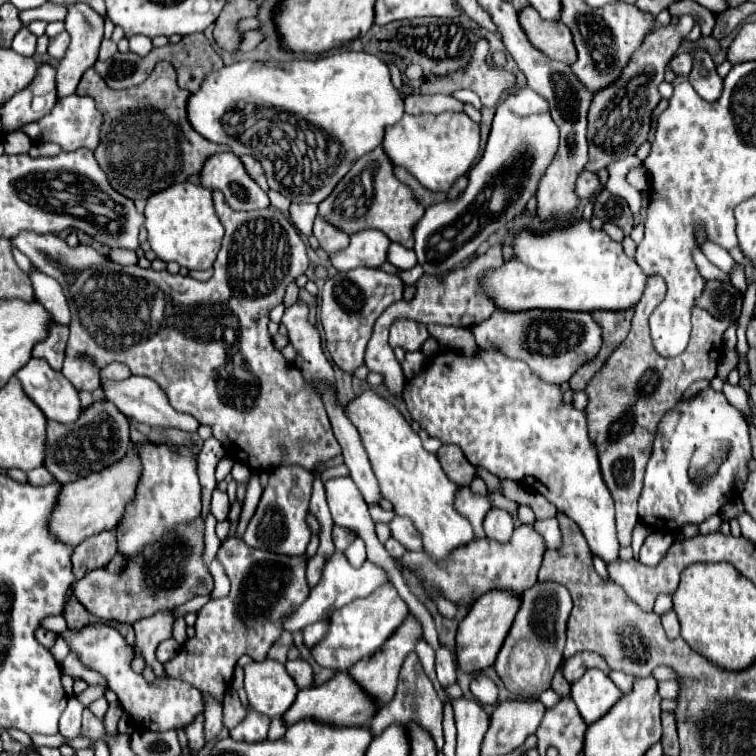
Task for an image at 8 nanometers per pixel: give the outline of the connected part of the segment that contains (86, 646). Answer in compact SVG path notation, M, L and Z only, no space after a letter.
M93 623L85 625L81 629L67 629L61 633L61 637L67 641L69 649L73 655L79 657L79 661L91 669L101 673L107 679L109 689L113 689L125 709L131 711L133 721L137 725L143 723L149 731L169 731L169 729L183 729L199 711L203 711L203 701L201 693L195 691L191 685L183 681L173 681L173 679L159 679L155 685L147 685L143 675L133 673L131 662L133 650L123 639L123 635L103 623Z

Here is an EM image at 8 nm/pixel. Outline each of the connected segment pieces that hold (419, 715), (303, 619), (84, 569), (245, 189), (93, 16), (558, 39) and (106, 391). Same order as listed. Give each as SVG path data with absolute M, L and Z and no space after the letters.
M409 653L407 659L405 659L405 663L403 663L403 667L401 667L399 685L397 685L397 693L395 693L393 701L387 703L385 707L381 707L377 711L377 715L373 717L369 729L371 729L373 737L377 737L385 727L389 727L395 721L417 721L421 727L425 727L433 735L437 749L441 749L443 747L441 719L443 719L443 703L441 703L441 699L439 699L439 695L437 695L431 679L425 675L419 657L415 653Z
M335 553L325 569L323 569L323 577L319 581L317 587L311 589L311 595L307 597L307 601L301 605L301 609L297 609L297 613L293 613L293 617L289 617L289 621L285 621L285 631L293 633L297 629L303 629L315 621L321 621L321 619L329 619L331 613L335 609L341 609L343 605L347 605L349 601L353 599L359 599L359 597L367 597L371 595L375 589L379 589L381 585L389 583L389 575L385 573L385 569L381 569L379 565L371 563L371 561L365 561L359 569L351 567L349 561L345 561L345 555L343 553Z
M101 531L73 549L71 555L73 575L81 579L85 573L105 567L115 555L117 555L115 531Z
M233 153L213 155L201 171L201 185L223 191L227 203L237 211L269 207L267 193L245 173L239 157Z
M69 3L67 17L65 17L65 29L71 35L71 45L57 69L57 99L73 95L85 69L89 69L97 61L97 51L103 39L103 17L97 11L93 11L87 3Z
M523 7L519 9L519 25L531 45L545 53L549 59L561 61L565 65L573 65L577 59L573 37L565 23L557 21L557 25L549 25L549 21L541 21L541 17L537 17L533 7Z
M127 377L123 381L101 381L101 389L105 399L113 401L129 419L135 419L139 423L151 425L151 427L175 427L187 433L195 433L199 427L199 421L193 415L185 415L185 413L177 413L167 397L165 391L159 389L159 385L155 381L149 381L145 377Z

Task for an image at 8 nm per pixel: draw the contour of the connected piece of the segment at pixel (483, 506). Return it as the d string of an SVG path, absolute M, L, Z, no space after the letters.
M461 485L457 489L457 499L455 499L455 509L465 517L469 519L469 523L473 525L473 531L475 531L475 537L481 539L485 537L485 531L483 531L483 519L487 515L487 511L491 509L491 499L489 499L489 493L483 493L483 495L477 495L471 491L469 485Z

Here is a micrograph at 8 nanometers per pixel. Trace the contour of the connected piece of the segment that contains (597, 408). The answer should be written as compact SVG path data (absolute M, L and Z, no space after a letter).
M657 275L649 277L649 285L635 307L631 319L631 331L627 339L609 355L605 365L587 383L585 395L589 403L585 407L589 437L597 447L603 481L615 501L617 537L621 547L631 545L633 527L639 523L637 499L643 489L645 465L653 449L657 423L661 417L677 405L683 391L699 381L713 379L717 373L717 359L721 353L721 337L729 327L729 321L719 321L705 309L692 311L692 331L687 349L677 357L661 357L649 335L649 315L665 298L667 286Z

